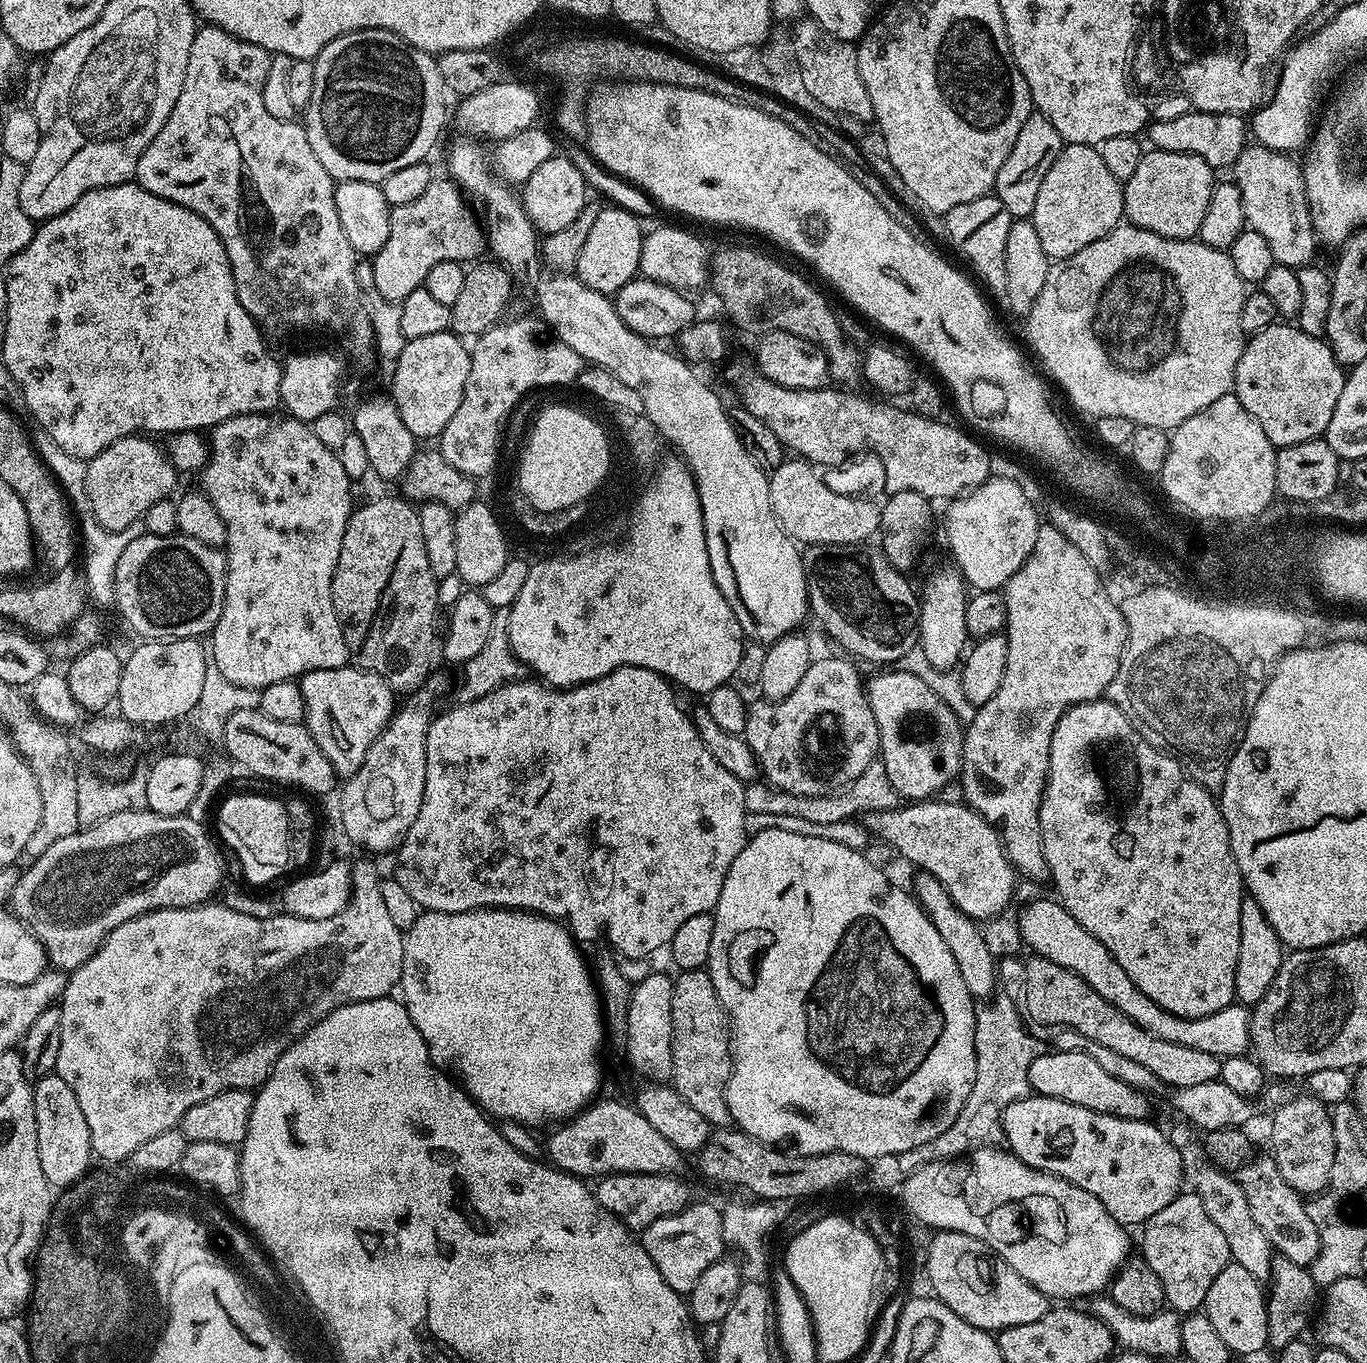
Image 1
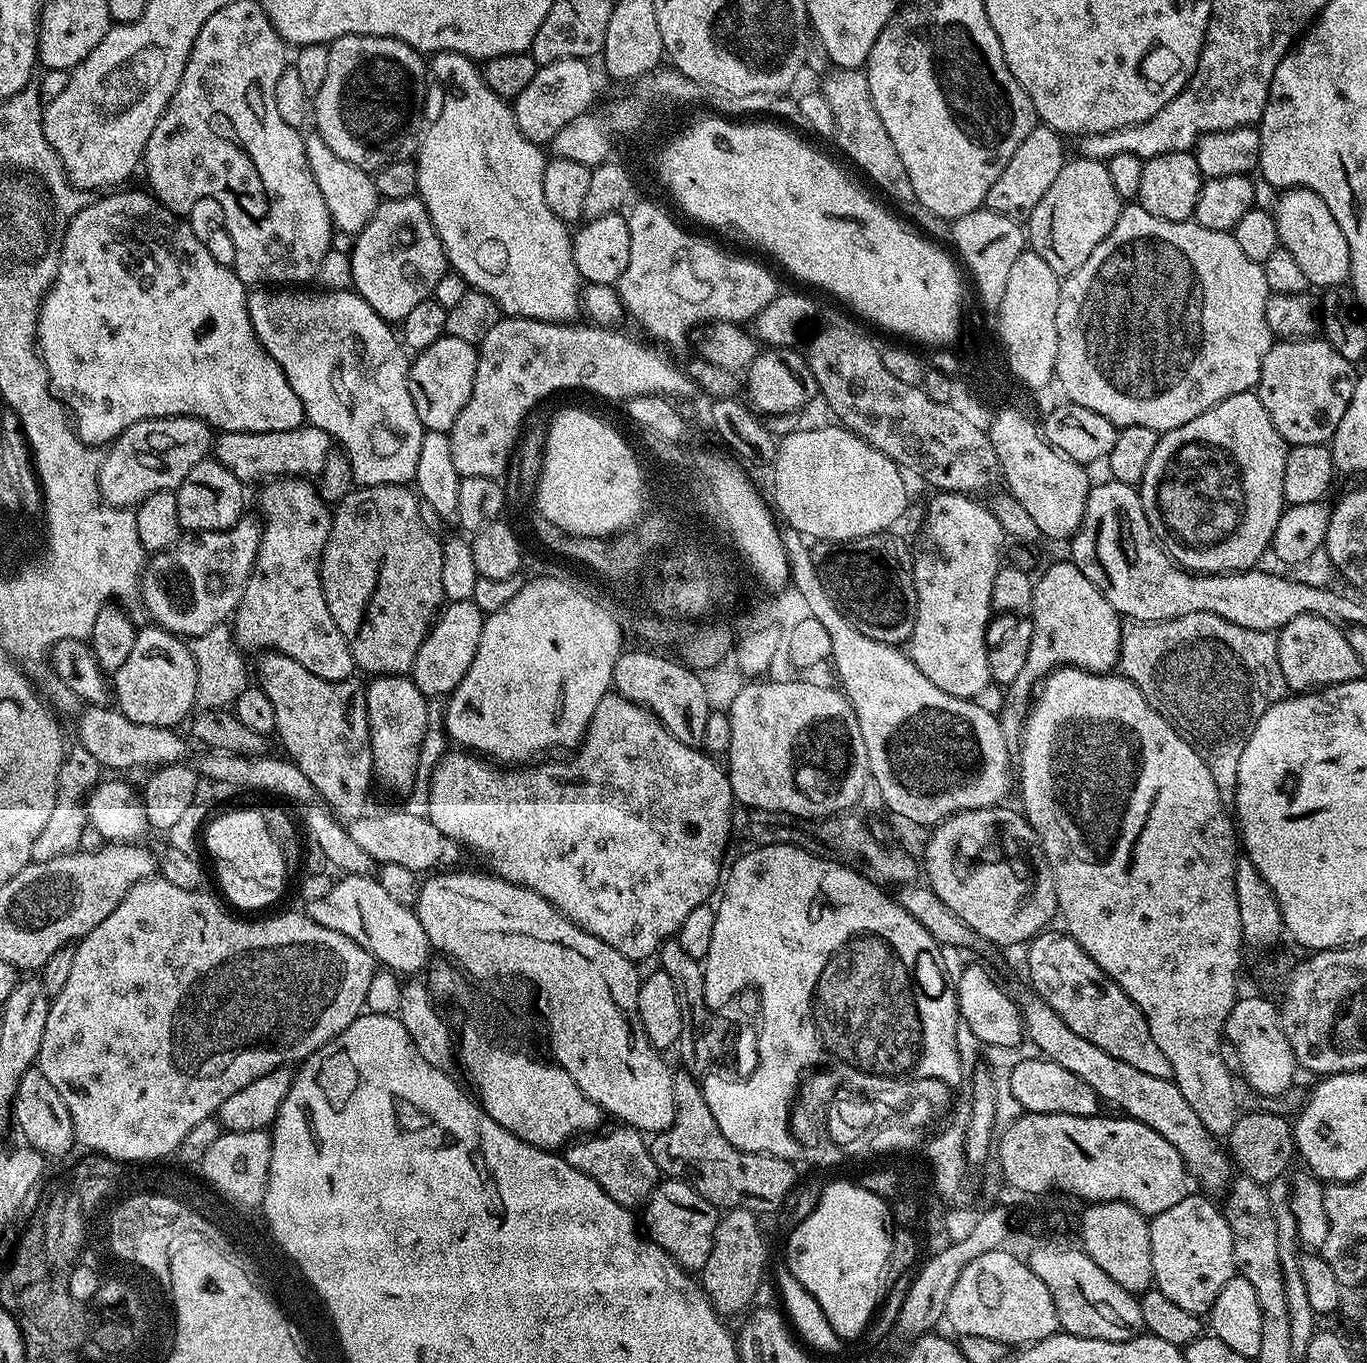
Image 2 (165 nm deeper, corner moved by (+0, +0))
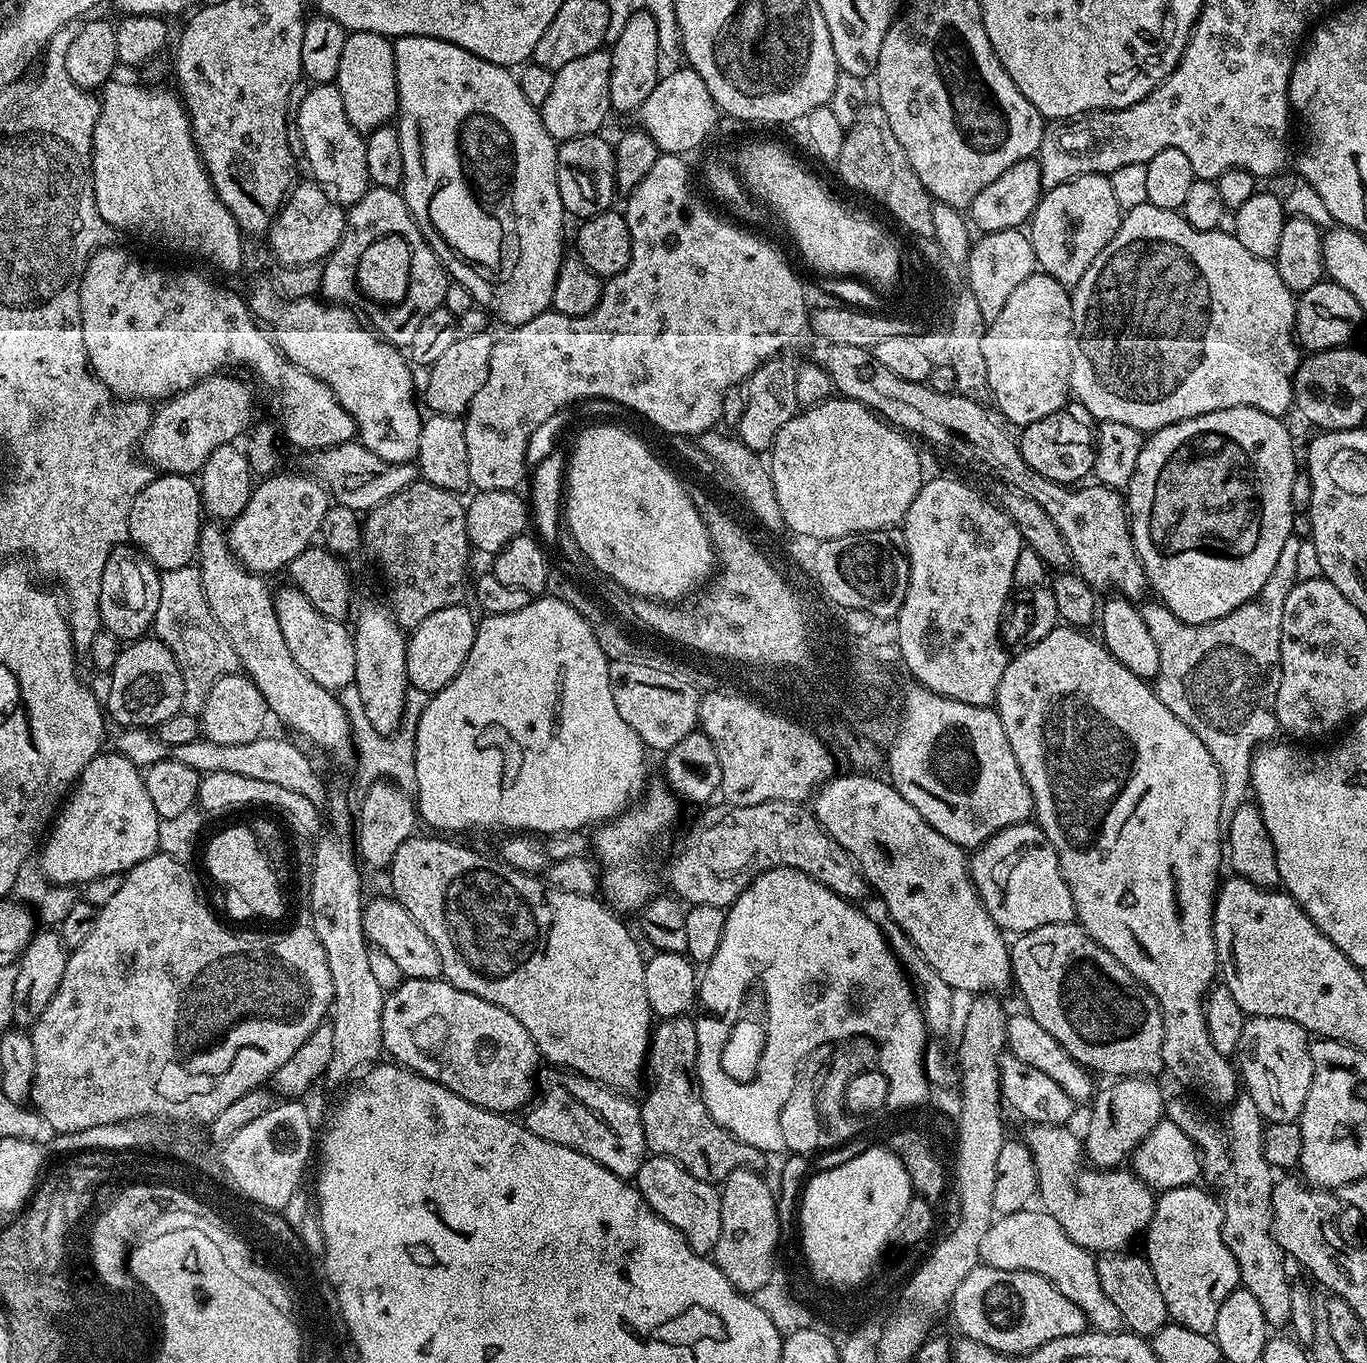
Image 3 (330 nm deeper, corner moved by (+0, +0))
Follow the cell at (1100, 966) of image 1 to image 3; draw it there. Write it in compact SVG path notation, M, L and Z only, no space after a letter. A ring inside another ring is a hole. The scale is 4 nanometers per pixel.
M1249 1016L1242 1026L1235 1059L1243 1091L1254 1098L1254 1106L1273 1124L1299 1121L1312 1081L1312 1045L1310 1033L1298 1022L1273 1016Z

